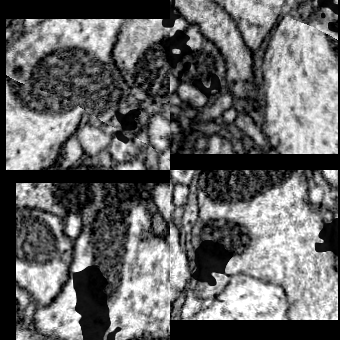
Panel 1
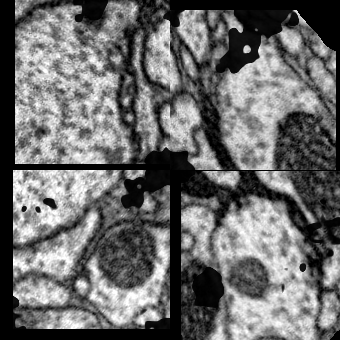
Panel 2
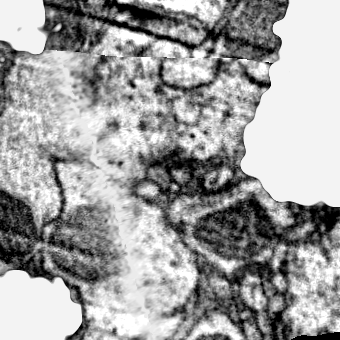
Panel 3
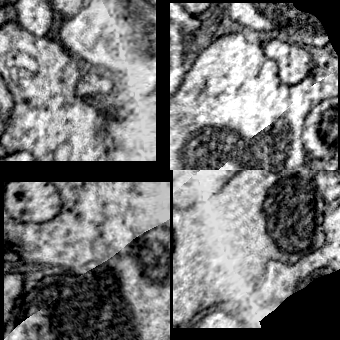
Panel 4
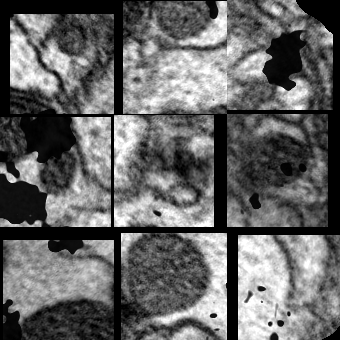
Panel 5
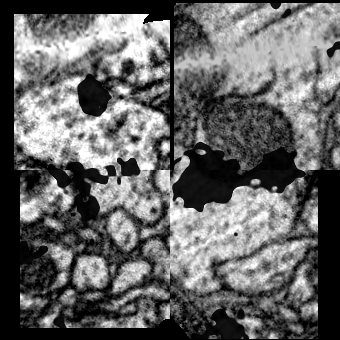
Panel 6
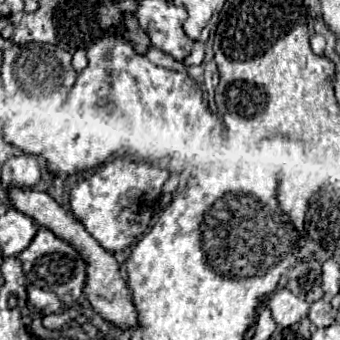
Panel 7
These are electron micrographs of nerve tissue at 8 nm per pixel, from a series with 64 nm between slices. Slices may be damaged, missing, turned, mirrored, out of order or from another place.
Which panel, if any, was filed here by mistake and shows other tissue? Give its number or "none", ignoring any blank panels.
2

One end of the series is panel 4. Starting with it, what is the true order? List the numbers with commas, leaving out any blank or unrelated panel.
4, 3, 5, 6, 7, 1

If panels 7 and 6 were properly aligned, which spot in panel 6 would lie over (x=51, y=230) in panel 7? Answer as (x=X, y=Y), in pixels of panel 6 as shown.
(x=65, y=244)

